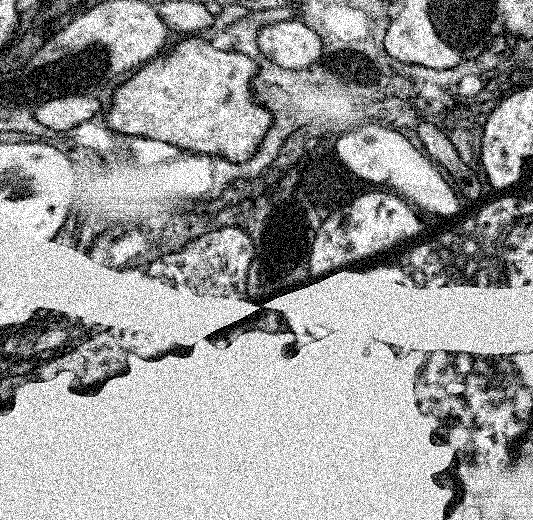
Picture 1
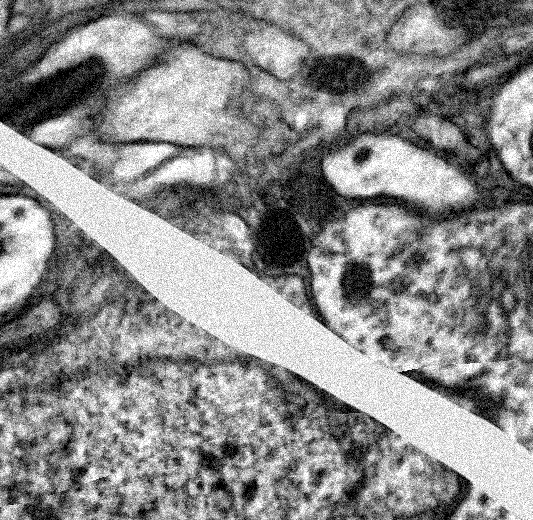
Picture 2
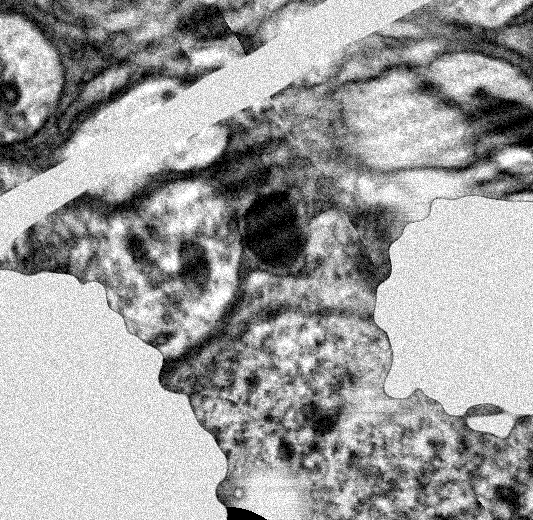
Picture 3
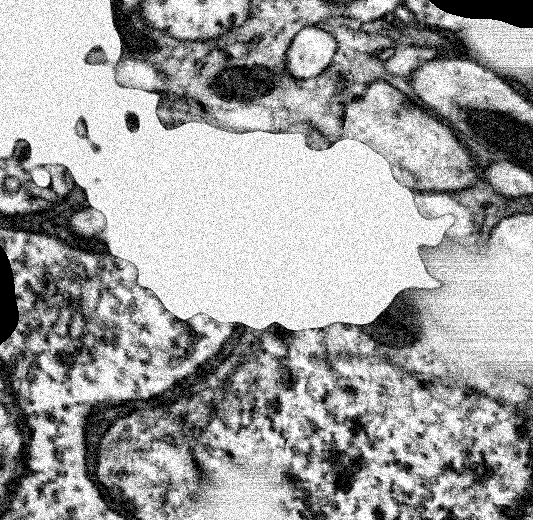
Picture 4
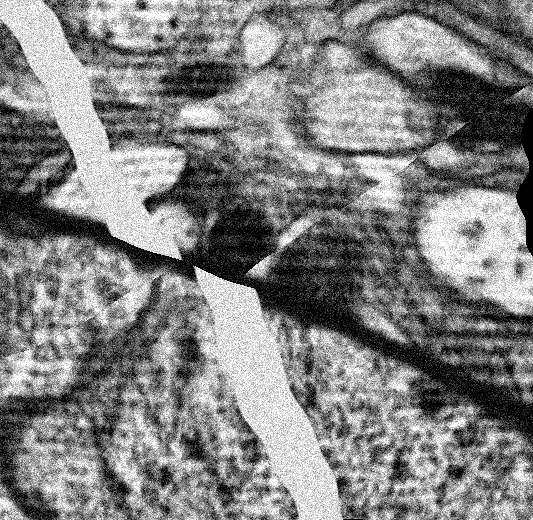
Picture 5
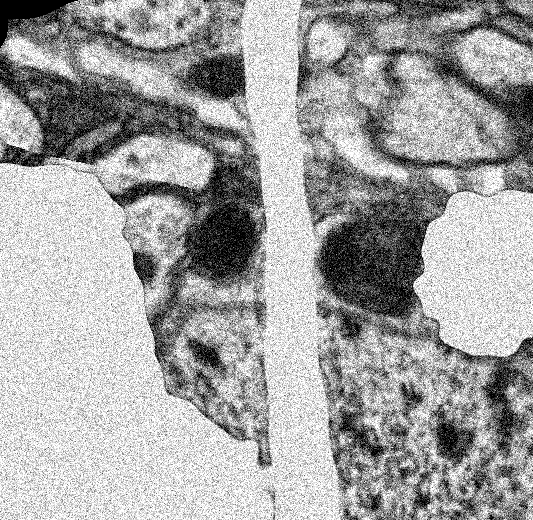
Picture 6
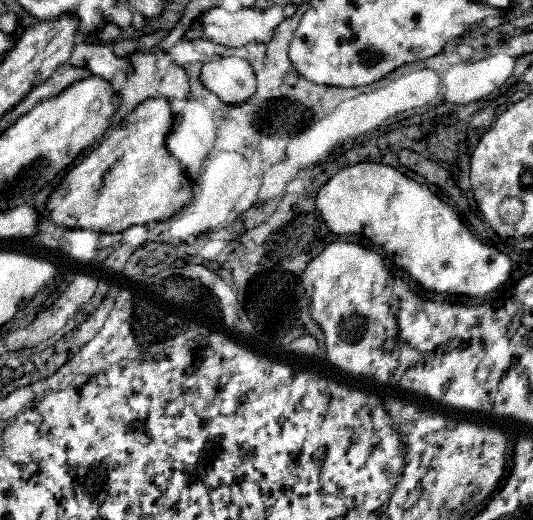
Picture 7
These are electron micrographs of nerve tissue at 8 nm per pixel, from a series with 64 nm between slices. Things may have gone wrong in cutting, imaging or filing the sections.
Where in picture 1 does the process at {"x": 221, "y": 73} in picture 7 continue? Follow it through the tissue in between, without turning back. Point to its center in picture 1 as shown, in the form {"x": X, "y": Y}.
{"x": 294, "y": 45}

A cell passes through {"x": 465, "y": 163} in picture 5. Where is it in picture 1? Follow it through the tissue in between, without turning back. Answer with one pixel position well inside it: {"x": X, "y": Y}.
{"x": 61, "y": 115}

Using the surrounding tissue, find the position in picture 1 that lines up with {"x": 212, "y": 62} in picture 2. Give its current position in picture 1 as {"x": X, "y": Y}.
{"x": 212, "y": 54}

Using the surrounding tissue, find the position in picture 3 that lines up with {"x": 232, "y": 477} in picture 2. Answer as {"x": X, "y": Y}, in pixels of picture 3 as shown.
{"x": 304, "y": 439}

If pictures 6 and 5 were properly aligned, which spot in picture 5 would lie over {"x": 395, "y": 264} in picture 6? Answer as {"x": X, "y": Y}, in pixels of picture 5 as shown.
{"x": 339, "y": 284}

